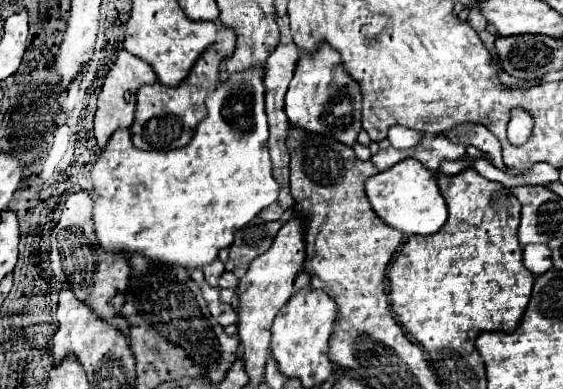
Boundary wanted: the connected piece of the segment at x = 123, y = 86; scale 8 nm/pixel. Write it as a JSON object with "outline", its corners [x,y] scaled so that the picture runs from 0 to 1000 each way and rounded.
{"outline":[[[213,131],[210,152],[202,157],[199,177],[192,183],[181,234],[174,244],[174,280],[167,296],[167,352],[174,362],[174,378],[185,383],[195,347],[213,332],[213,326],[231,326],[238,311],[238,275],[242,275],[242,234],[245,224],[259,219],[259,213],[277,213],[277,188],[274,177],[256,162],[252,152],[245,152],[242,141],[227,136],[227,131]]]}

